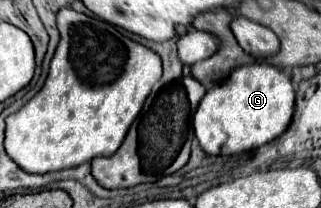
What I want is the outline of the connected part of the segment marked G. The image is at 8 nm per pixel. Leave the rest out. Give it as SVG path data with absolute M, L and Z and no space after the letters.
M266 63L242 65L202 97L194 115L194 133L208 155L238 155L258 149L286 131L294 113L294 89L290 77Z

